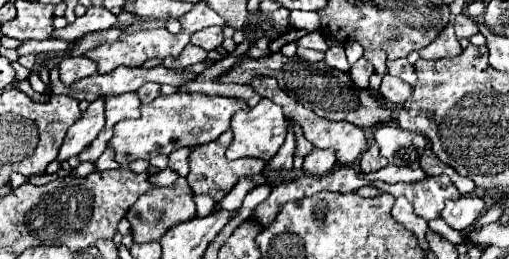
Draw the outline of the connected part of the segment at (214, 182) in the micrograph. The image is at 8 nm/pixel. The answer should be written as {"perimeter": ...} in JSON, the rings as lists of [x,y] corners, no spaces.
{"perimeter":[[[226,131],[222,133],[216,141],[212,143],[206,143],[202,147],[196,147],[192,153],[190,153],[190,173],[188,173],[188,183],[192,187],[192,191],[196,195],[210,195],[214,201],[220,201],[236,183],[238,179],[242,177],[252,177],[252,175],[260,175],[264,171],[264,161],[260,159],[236,159],[236,161],[230,161],[226,159],[226,149],[228,145],[232,143],[232,133]]]}

